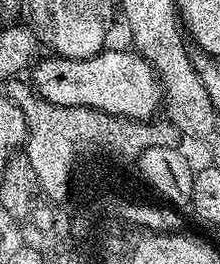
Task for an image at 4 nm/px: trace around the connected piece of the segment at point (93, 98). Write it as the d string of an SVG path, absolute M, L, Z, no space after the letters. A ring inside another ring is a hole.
M109 46L96 52L91 58L79 58L78 60L56 54L46 55L46 60L38 59L31 68L33 84L37 87L34 88L36 95L57 107L91 107L108 115L126 116L140 122L148 121L158 115L163 104L161 81L154 72L152 64L146 62L136 50L128 51L124 52L121 48Z

